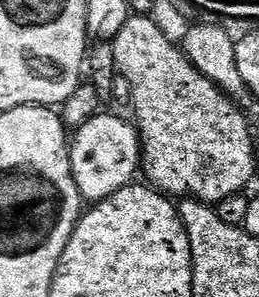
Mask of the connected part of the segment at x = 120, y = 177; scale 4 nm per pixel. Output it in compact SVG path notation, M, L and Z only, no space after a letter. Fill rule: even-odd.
M95 115L86 125L75 128L70 139L74 185L78 185L81 200L95 205L106 197L129 186L142 167L140 133L131 122L116 115Z

